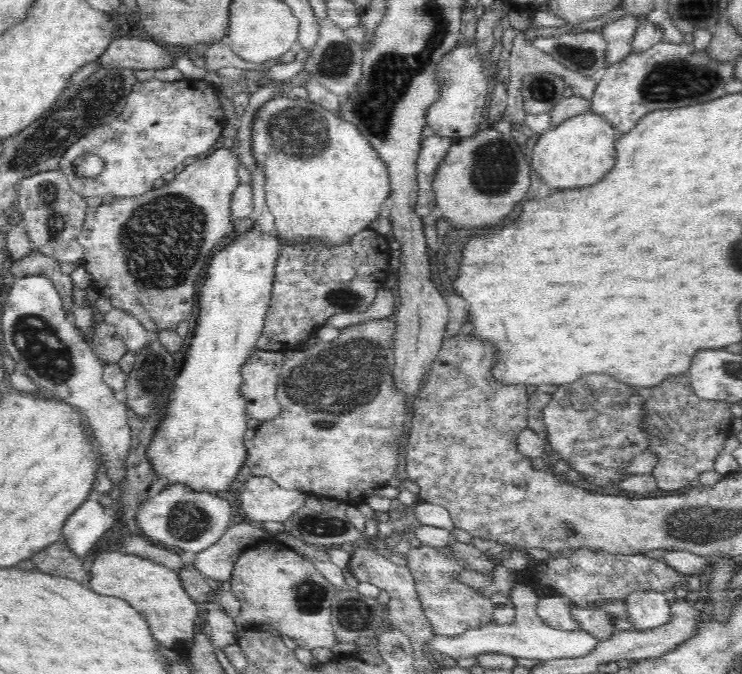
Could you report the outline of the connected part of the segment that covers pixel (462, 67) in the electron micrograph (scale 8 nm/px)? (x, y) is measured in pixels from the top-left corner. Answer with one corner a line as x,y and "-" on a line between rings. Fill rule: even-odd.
462,38
454,50
439,62
438,73
439,78
443,79
443,86
438,100
427,110
427,125
432,127
436,135
455,141
472,136
488,106
486,100
490,90
490,75
482,63
476,43
466,43

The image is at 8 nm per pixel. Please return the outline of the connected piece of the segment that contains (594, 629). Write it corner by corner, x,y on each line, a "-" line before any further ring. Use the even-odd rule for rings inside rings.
567,600
567,605
572,618
580,625
580,628
592,636
604,640
610,638
616,631
613,623
615,618
606,611
594,609
594,607
580,608
570,600

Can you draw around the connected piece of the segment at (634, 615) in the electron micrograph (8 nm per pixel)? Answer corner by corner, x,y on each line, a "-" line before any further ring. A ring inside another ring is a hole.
643,590
624,597
626,620
634,630
650,630
666,624
671,617
670,603
662,593

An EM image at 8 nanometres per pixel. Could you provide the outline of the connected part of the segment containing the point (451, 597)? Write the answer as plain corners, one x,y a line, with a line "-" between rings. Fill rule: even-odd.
421,544
411,547
403,558
406,567
410,569
415,580
415,587
424,616
430,621
434,635
448,637
461,635
470,628
480,628
492,623
495,604
490,601
489,591
467,586
458,579
458,572
468,570
464,561
452,560
443,547
433,547

